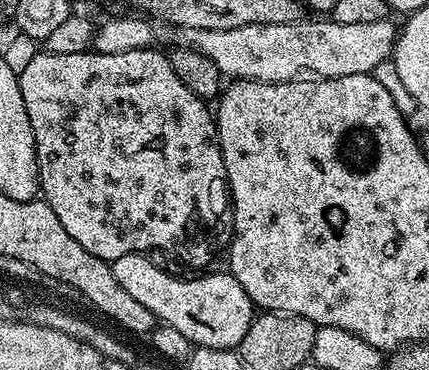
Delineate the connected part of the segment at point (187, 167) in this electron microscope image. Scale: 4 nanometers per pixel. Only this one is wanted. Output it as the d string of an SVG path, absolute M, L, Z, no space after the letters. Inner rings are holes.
M145 47L132 49L128 53L100 55L90 53L85 56L86 67L42 67L41 54L32 57L28 65L18 72L20 97L24 97L24 109L28 109L28 121L32 121L32 133L36 141L36 161L38 162L38 182L46 203L52 205L52 213L60 217L60 225L68 232L72 241L77 241L83 249L88 249L92 257L113 261L120 257L139 253L163 251L190 267L202 267L210 263L218 254L227 250L234 229L234 212L230 206L230 186L226 180L224 157L218 140L218 125L208 108L207 100L201 99L172 69L169 58L161 50Z

